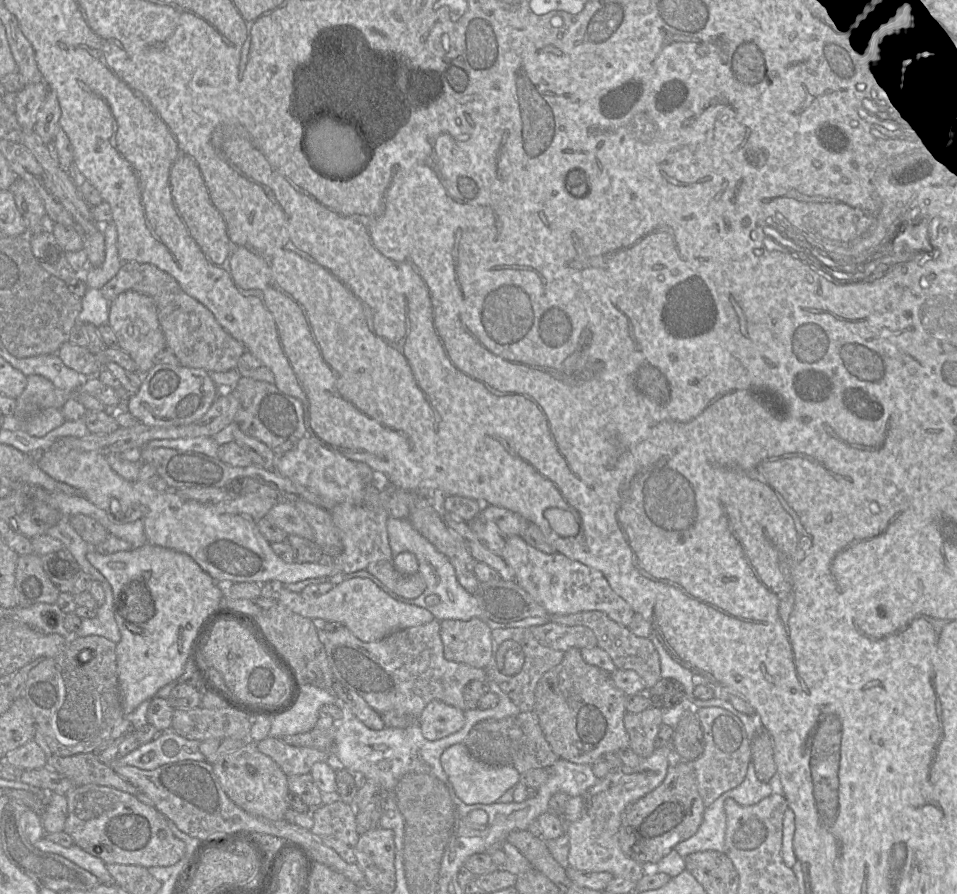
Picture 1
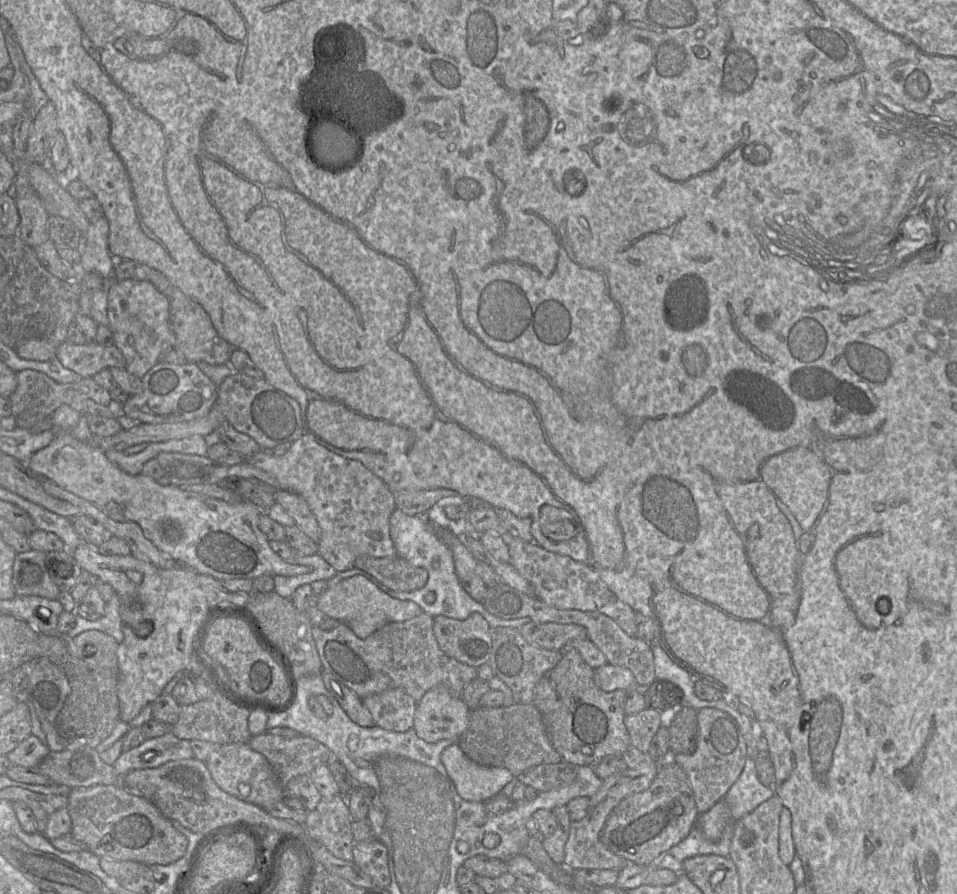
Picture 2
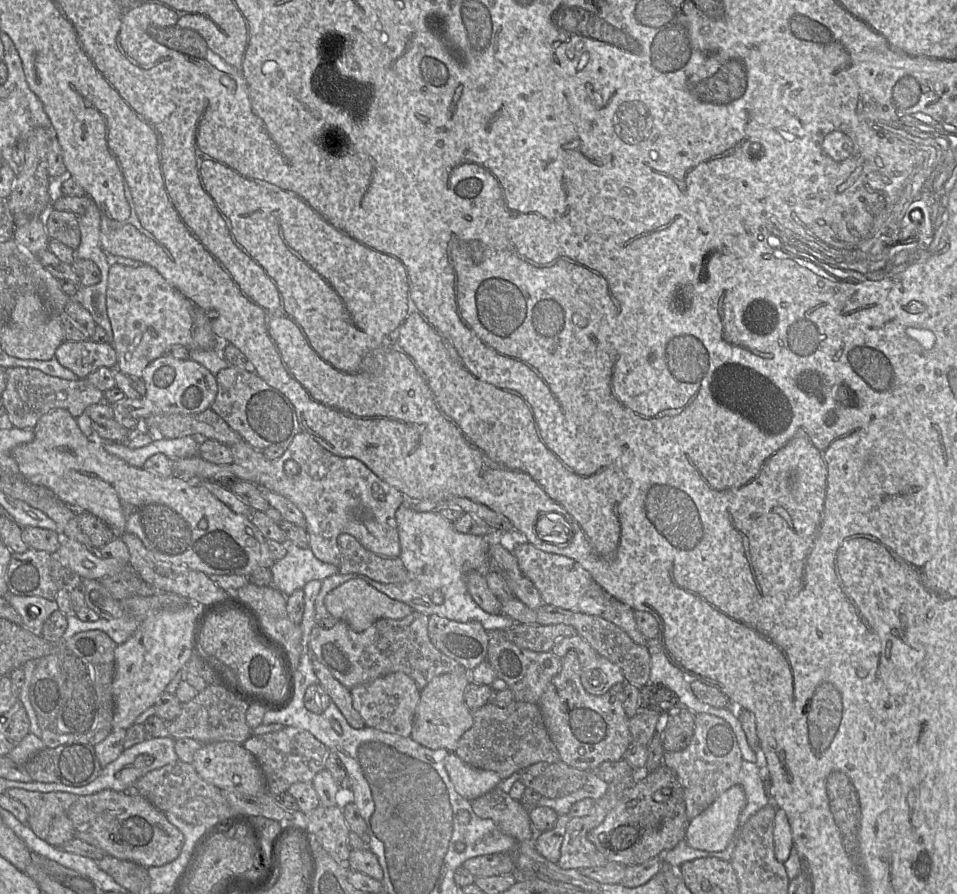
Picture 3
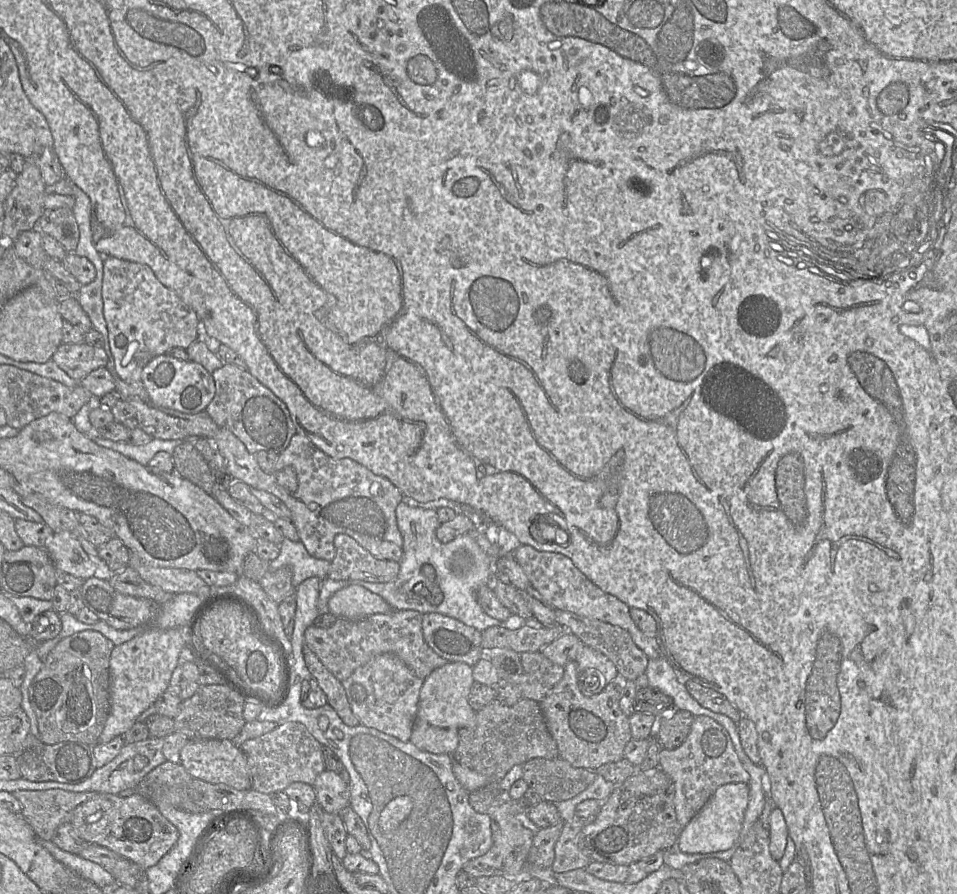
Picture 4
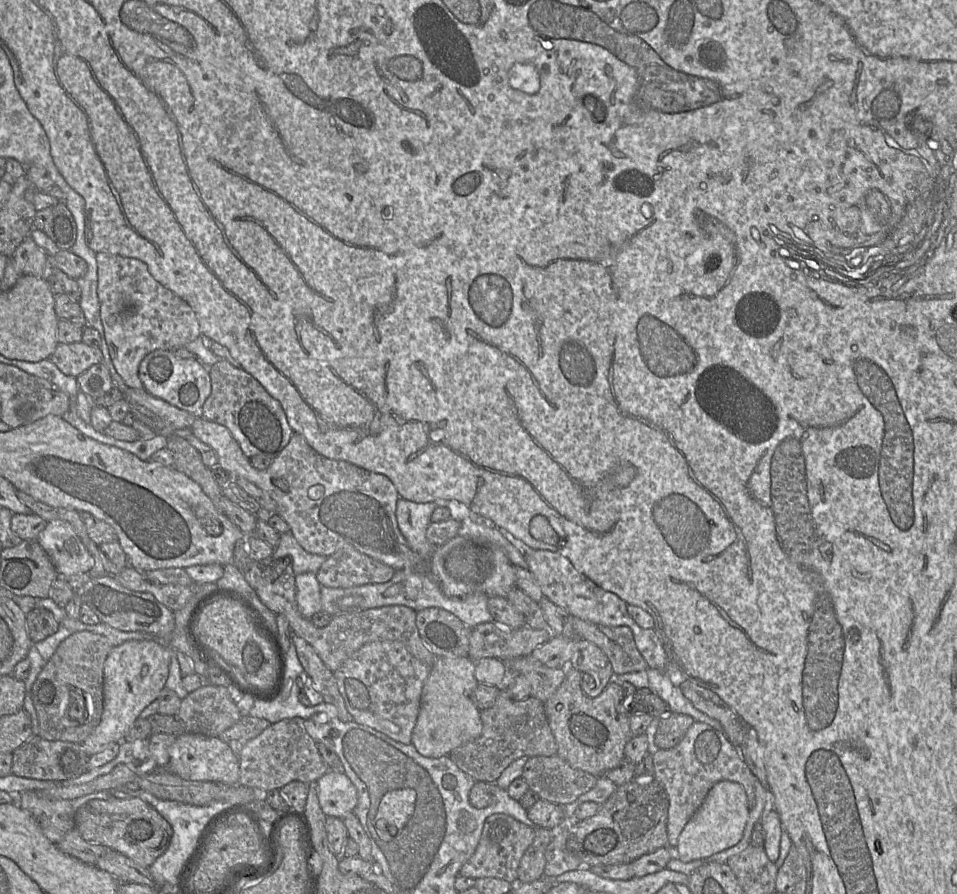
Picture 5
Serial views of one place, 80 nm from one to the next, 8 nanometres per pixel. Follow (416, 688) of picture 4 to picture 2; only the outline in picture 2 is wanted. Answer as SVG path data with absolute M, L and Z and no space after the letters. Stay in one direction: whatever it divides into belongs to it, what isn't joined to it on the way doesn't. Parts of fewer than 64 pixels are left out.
M391 688L362 699L376 726L406 732L413 728L417 702L402 688Z

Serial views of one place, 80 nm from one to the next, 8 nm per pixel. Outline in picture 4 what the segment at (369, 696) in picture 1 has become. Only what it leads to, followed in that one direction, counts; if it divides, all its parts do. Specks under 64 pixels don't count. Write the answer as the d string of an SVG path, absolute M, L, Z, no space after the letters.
M392 610L373 614L361 620L337 618L328 628L309 626L304 633L305 643L323 665L339 680L344 681L373 657L392 653L397 655L422 680L448 663L426 643L422 632L423 614L415 610Z

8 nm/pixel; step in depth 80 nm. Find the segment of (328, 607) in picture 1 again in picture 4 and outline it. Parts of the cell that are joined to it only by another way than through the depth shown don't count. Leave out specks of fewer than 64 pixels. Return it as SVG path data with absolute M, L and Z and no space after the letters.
M349 585L336 591L330 597L328 607L337 618L348 620L361 620L393 610L381 596L359 585Z

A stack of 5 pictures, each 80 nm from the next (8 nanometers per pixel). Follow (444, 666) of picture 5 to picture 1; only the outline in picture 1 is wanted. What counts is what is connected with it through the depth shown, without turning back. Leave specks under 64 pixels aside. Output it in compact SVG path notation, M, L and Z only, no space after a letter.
M432 700L422 711L418 724L427 740L439 740L462 729L464 711L440 700Z

